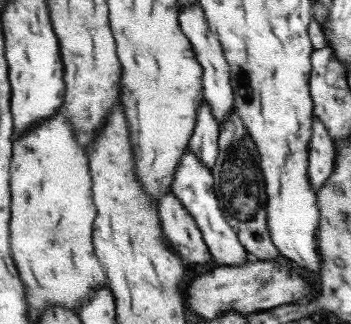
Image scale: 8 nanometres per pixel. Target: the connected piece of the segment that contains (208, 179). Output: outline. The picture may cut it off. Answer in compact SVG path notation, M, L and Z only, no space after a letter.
M191 147L181 158L181 166L177 167L177 177L173 180L173 193L185 204L187 210L193 214L198 227L203 233L205 243L209 247L216 265L221 266L243 266L251 260L246 248L241 244L240 238L235 230L224 217L223 207L220 205L220 198L217 197L215 181L212 169L201 162L197 153Z

